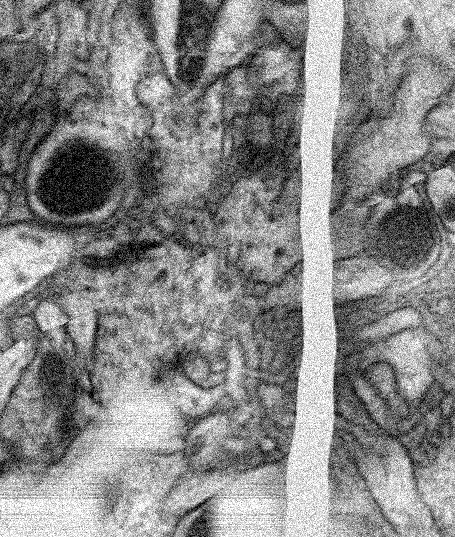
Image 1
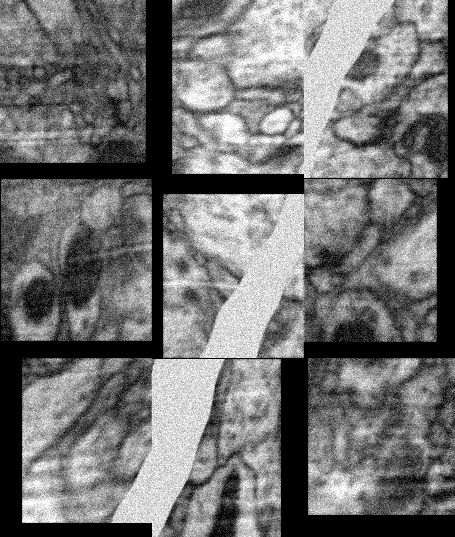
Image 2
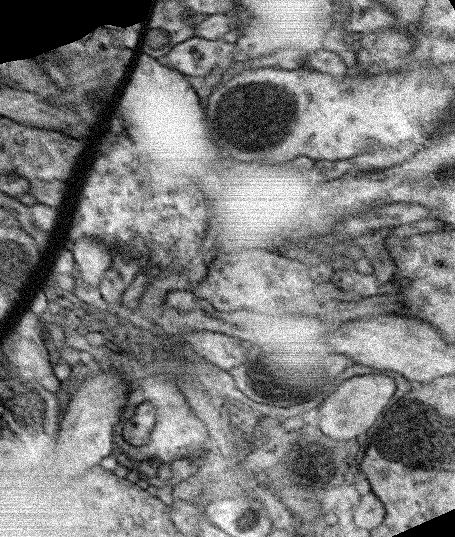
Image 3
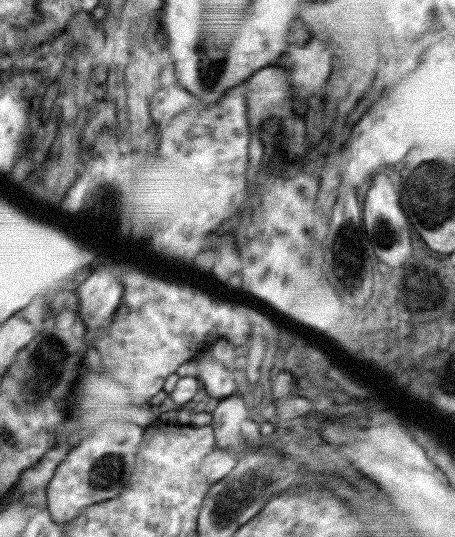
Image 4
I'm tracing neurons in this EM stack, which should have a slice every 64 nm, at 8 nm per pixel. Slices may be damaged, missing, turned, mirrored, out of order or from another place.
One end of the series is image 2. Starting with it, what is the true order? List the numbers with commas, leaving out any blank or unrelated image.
2, 4, 1, 3

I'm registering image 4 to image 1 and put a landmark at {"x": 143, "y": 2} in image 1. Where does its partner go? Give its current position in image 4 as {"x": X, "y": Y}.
{"x": 160, "y": 11}

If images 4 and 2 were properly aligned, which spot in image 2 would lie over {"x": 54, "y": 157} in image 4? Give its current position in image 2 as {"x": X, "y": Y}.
{"x": 432, "y": 405}

